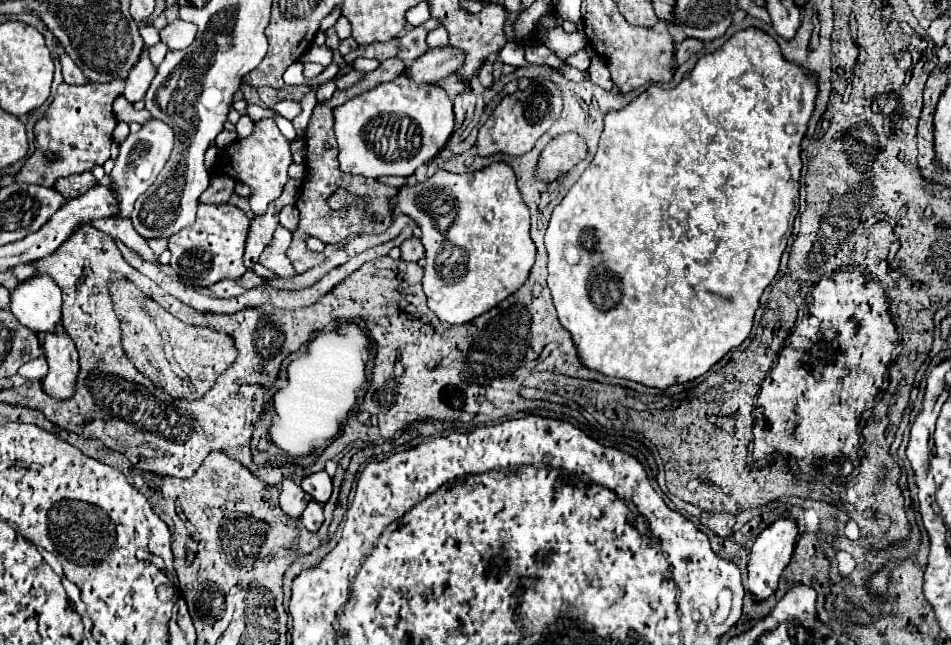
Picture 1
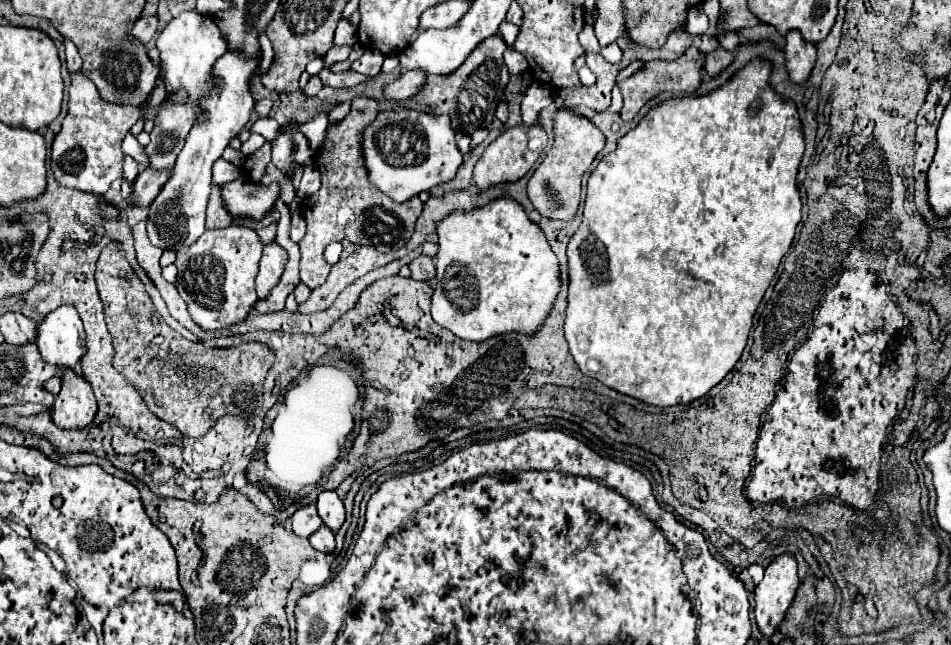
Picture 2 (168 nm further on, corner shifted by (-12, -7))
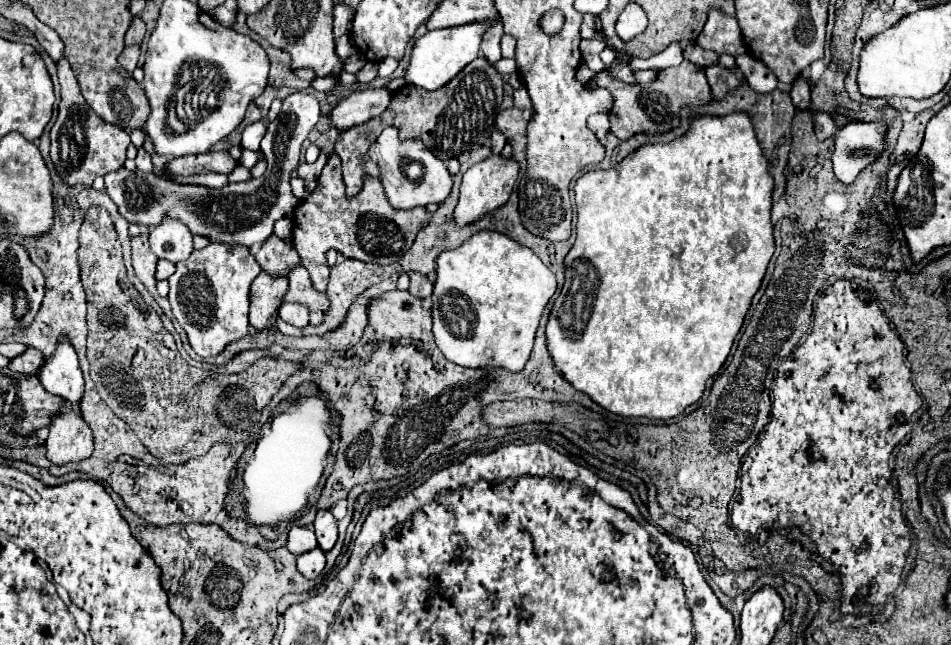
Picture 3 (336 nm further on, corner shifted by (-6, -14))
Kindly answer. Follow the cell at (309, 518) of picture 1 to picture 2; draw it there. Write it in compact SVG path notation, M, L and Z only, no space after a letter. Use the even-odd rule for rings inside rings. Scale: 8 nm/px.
M322 525L316 533L312 533L310 537L310 543L312 543L312 547L314 549L318 549L318 551L322 551L322 553L330 553L330 551L334 551L334 531L332 529L326 529L326 525Z

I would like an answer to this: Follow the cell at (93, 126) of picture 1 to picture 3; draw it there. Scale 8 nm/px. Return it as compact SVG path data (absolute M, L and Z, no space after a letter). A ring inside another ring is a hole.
M66 58L56 62L56 68L60 80L60 104L58 104L58 118L50 130L52 136L50 158L68 186L72 184L92 186L96 176L106 176L108 172L122 168L126 160L126 148L130 144L130 136L122 128L106 124L92 112L92 108L88 108Z

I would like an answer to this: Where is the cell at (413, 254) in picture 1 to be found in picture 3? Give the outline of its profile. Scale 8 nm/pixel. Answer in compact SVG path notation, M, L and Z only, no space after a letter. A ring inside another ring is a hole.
M410 272L408 276L410 276L410 288L408 288L408 292L412 296L418 296L420 300L424 300L424 298L428 298L432 294L432 282L430 282L428 276L416 274L416 272Z

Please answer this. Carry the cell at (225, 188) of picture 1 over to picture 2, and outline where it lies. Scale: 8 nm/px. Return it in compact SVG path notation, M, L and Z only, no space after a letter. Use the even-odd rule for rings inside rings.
M214 185L208 201L208 215L206 215L206 229L218 229L228 227L232 223L232 215L228 213L224 201L222 201L222 187Z

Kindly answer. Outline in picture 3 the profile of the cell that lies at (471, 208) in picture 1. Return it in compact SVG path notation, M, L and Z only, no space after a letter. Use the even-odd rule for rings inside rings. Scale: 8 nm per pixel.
M478 232L456 250L442 252L438 256L436 284L432 294L432 332L442 354L464 368L504 368L508 372L520 372L532 352L534 334L540 316L556 290L554 272L542 264L542 260L526 246L520 246L512 238L500 232Z

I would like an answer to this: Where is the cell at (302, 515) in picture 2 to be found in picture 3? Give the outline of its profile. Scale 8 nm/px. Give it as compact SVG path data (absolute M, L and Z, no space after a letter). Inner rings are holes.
M294 526L294 528L290 530L286 548L288 548L292 554L300 556L300 554L304 554L304 552L314 550L316 546L318 546L318 542L316 542L316 536L314 536L312 526L304 526L304 528Z

